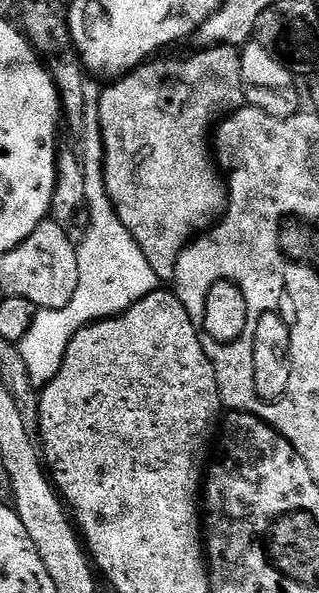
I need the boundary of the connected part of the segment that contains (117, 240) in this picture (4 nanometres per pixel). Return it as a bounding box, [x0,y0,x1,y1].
[20,80,160,388]

